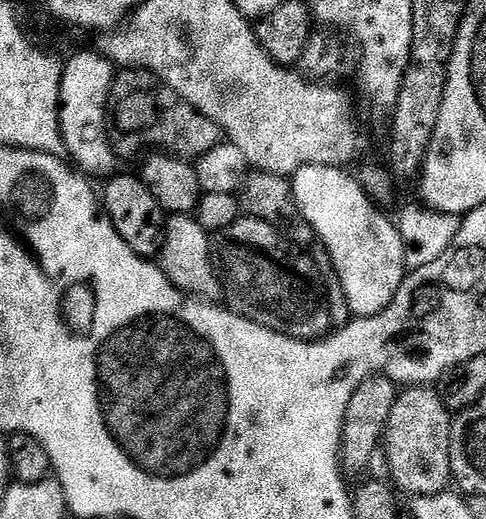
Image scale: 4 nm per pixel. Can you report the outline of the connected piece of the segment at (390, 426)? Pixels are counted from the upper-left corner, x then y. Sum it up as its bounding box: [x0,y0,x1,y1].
[382,389,442,497]

